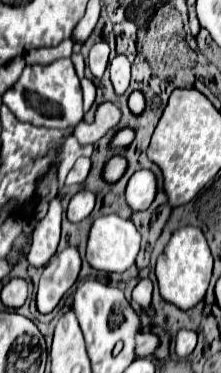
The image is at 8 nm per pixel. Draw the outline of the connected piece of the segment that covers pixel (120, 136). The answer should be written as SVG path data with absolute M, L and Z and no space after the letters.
M120 127L116 133L114 133L114 137L112 137L112 141L110 141L110 147L112 149L124 149L124 147L128 147L130 143L134 141L134 131L130 129L130 127Z

